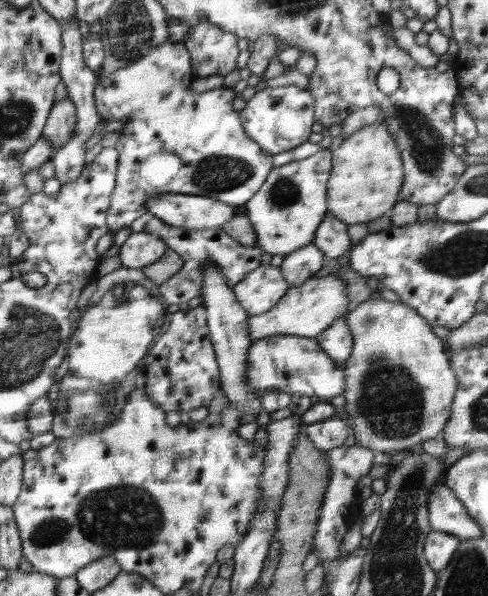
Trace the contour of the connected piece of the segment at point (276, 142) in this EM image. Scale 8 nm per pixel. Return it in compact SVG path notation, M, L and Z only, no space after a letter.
M296 85L266 87L257 91L240 110L244 131L259 143L264 152L272 156L294 150L304 141L308 142L308 135L313 132L310 127L314 125L315 118L314 98L308 90L300 89Z

